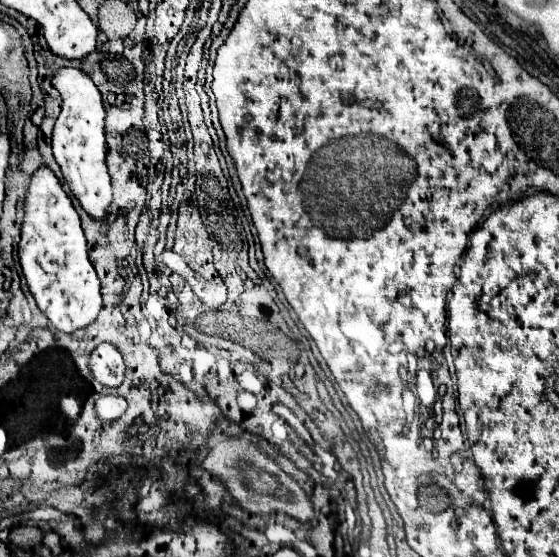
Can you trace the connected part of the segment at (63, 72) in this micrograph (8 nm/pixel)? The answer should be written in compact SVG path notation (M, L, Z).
M58 69L52 75L52 85L60 91L64 105L56 119L52 133L52 153L58 161L64 181L82 209L94 219L102 221L112 203L112 179L106 167L106 137L104 137L104 107L102 95L92 79L80 69Z

